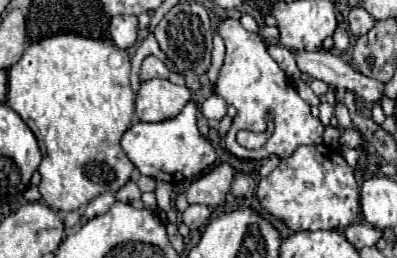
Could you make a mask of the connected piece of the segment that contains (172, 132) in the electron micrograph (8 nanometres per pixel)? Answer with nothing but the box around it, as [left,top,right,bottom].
[122,101,216,181]

